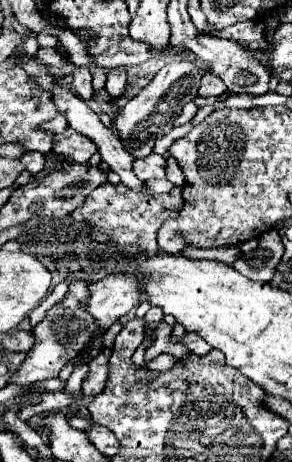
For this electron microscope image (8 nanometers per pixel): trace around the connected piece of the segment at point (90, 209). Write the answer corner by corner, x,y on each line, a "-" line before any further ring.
104,183
86,197
84,205
74,209
72,217
92,223
88,231
92,241
110,243
116,247
140,247
140,249
146,249
150,255
156,255
158,229
162,227
166,219
178,217
180,211
182,211
182,189
180,187
174,187
170,193
148,197
136,191
118,193
112,183

